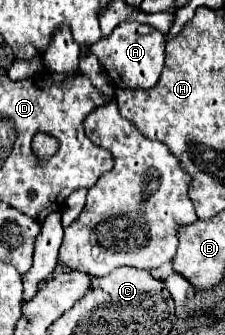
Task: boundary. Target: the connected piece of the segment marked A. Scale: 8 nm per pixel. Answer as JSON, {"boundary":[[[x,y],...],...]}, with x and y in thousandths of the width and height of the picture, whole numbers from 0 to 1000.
{"boundary":[[[538,66],[484,113],[458,113],[396,137],[396,149],[449,179],[511,263],[582,263],[582,269],[653,269],[698,251],[733,179],[733,101],[698,84],[627,66]]]}

